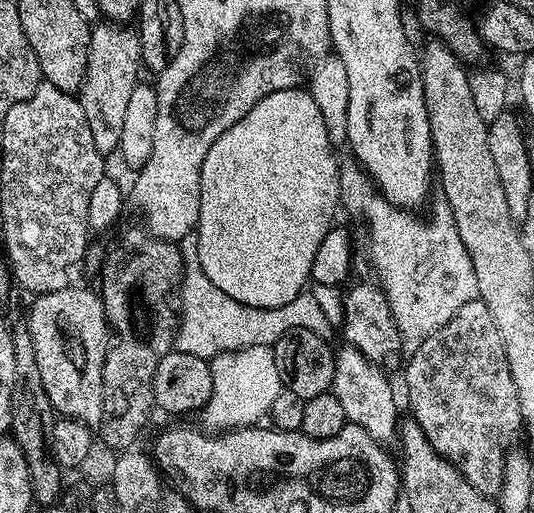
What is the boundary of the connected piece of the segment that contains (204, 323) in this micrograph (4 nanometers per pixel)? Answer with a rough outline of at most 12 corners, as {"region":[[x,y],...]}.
{"region":[[180,243],[174,349],[211,359],[273,347],[304,328],[329,339],[326,310],[303,292],[280,308],[224,296]]}

